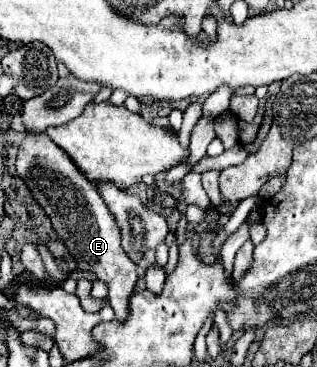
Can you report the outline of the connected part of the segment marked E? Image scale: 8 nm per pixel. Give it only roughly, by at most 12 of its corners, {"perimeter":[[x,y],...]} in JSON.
{"perimeter":[[45,133],[17,173],[119,321],[139,281],[97,185]]}

